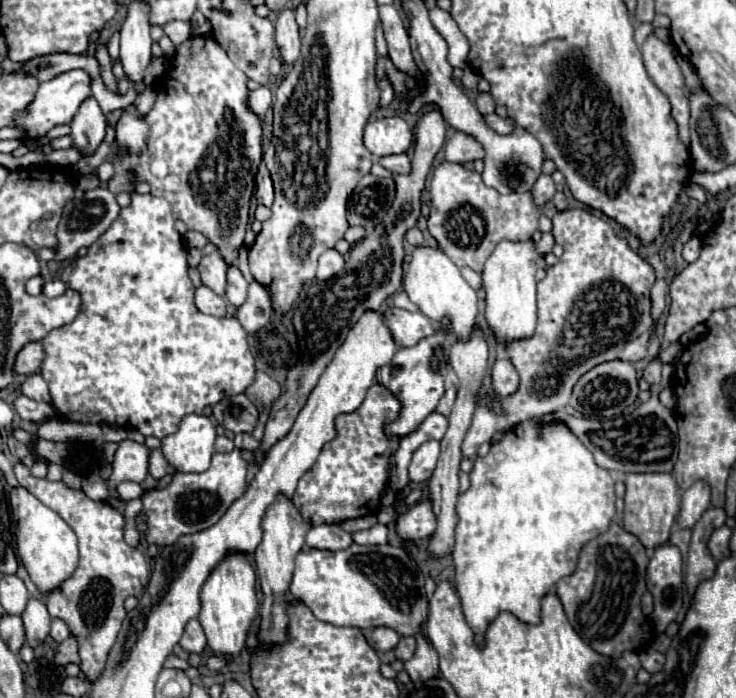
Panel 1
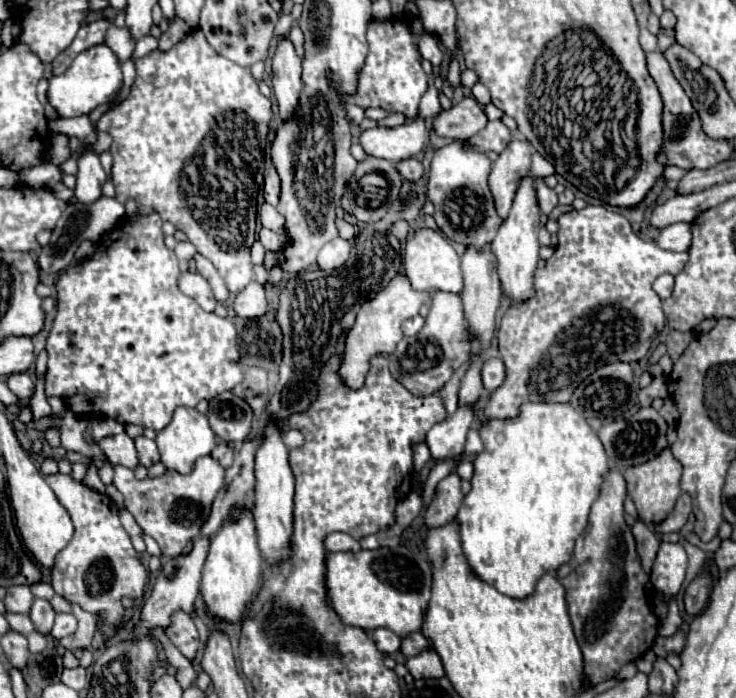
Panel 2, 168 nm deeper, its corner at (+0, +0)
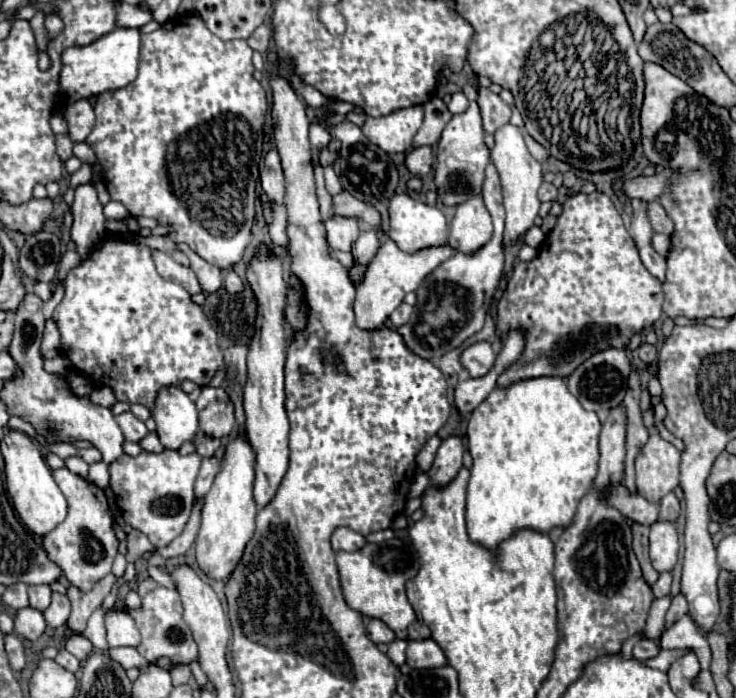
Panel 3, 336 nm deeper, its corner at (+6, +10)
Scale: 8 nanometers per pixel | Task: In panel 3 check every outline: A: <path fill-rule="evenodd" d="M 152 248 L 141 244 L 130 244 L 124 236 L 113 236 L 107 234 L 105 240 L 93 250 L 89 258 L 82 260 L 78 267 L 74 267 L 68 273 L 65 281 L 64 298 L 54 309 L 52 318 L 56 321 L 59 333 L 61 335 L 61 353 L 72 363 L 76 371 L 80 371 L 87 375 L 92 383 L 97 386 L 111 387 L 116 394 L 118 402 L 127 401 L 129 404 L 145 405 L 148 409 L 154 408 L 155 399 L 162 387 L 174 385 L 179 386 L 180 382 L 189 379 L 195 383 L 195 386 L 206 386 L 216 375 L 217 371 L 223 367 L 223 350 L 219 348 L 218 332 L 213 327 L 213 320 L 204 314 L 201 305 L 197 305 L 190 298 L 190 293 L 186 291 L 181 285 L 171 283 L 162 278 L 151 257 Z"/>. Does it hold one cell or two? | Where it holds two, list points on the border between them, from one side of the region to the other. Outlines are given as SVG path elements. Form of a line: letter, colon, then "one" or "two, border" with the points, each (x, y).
A: one

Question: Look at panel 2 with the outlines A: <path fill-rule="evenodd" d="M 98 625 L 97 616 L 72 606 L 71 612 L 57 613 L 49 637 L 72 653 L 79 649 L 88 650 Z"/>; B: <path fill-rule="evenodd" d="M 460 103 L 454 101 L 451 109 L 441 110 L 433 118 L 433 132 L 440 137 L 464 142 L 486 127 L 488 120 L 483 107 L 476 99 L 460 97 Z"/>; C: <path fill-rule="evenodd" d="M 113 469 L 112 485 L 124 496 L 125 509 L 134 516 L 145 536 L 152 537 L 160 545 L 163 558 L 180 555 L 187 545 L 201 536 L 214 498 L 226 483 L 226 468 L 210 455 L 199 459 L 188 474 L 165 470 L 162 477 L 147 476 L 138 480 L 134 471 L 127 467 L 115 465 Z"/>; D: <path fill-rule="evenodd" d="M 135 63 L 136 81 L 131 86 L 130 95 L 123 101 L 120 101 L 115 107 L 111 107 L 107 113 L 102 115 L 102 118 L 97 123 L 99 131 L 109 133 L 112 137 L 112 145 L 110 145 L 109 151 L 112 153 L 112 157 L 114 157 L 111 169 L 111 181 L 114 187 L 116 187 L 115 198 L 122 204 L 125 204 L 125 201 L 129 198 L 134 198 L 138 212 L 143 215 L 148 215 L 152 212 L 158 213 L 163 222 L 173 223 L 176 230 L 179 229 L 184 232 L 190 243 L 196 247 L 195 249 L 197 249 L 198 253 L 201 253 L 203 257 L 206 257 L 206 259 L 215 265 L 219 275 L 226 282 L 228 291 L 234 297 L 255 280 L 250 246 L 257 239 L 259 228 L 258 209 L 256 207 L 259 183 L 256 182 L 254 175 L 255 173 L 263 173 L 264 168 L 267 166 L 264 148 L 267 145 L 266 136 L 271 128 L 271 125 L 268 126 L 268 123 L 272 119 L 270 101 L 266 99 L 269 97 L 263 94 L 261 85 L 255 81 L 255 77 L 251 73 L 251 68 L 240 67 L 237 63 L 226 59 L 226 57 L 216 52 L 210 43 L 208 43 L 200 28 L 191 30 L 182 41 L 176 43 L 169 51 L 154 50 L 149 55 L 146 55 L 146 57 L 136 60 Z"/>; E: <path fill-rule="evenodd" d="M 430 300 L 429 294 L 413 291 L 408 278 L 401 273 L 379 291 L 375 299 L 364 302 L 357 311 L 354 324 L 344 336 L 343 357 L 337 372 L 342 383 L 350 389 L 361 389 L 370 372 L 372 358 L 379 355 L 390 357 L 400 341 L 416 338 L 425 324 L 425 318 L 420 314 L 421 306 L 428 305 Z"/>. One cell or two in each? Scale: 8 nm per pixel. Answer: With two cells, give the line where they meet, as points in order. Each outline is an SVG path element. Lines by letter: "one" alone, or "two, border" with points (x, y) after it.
A: two, border (71, 612), (76, 620), (75, 629), (70, 634), (56, 641)
B: one
C: one
D: one
E: two, border (419, 313), (408, 318), (400, 326), (400, 330), (405, 338)

